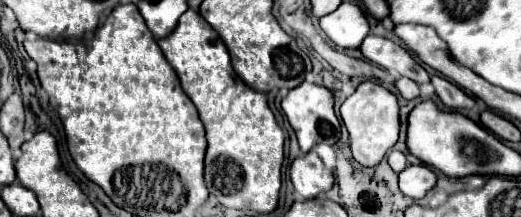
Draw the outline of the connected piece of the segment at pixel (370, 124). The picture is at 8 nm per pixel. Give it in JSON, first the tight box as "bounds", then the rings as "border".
{"bounds":[339,81,399,167],"border":[[[363,81],[353,95],[345,99],[339,109],[341,119],[349,131],[349,143],[353,159],[363,167],[375,167],[385,153],[397,143],[399,137],[399,105],[397,97],[379,83]]]}

